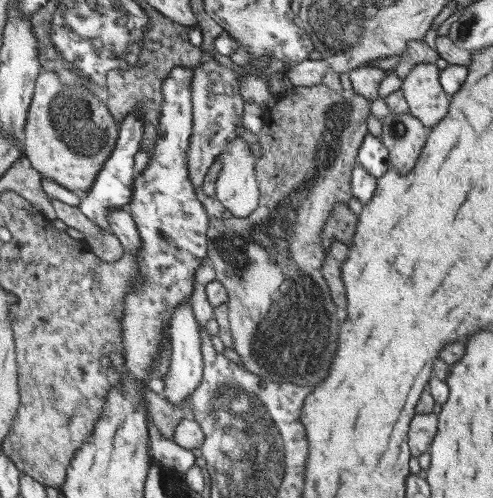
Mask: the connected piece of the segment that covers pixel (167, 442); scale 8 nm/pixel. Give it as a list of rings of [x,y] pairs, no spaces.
[[[151,417],[151,449],[154,460],[169,469],[177,469],[186,473],[197,464],[199,452],[192,451],[177,444],[173,439],[168,439],[159,431],[159,427]]]

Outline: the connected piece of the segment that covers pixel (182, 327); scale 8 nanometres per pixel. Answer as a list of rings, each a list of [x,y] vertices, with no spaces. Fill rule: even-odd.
[[[192,300],[180,304],[171,315],[171,342],[173,345],[173,361],[169,376],[164,379],[165,398],[171,403],[181,406],[183,399],[191,397],[193,391],[199,387],[204,377],[203,347],[201,347],[201,323],[195,317]]]

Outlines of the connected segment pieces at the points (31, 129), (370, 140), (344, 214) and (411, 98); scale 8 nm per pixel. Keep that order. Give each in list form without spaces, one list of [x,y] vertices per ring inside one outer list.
[[[55,70],[43,71],[28,113],[24,155],[42,178],[51,178],[73,192],[84,194],[95,185],[115,149],[119,129],[110,107],[85,87],[85,78],[66,84]]]
[[[367,133],[357,149],[356,163],[375,179],[391,168],[388,152],[380,139]]]
[[[347,204],[335,205],[321,230],[320,246],[328,249],[333,242],[341,242],[350,247],[356,230],[357,218],[358,216],[351,212]]]
[[[434,63],[415,64],[399,88],[407,103],[408,113],[428,128],[445,116],[451,103],[439,84],[439,72]]]

